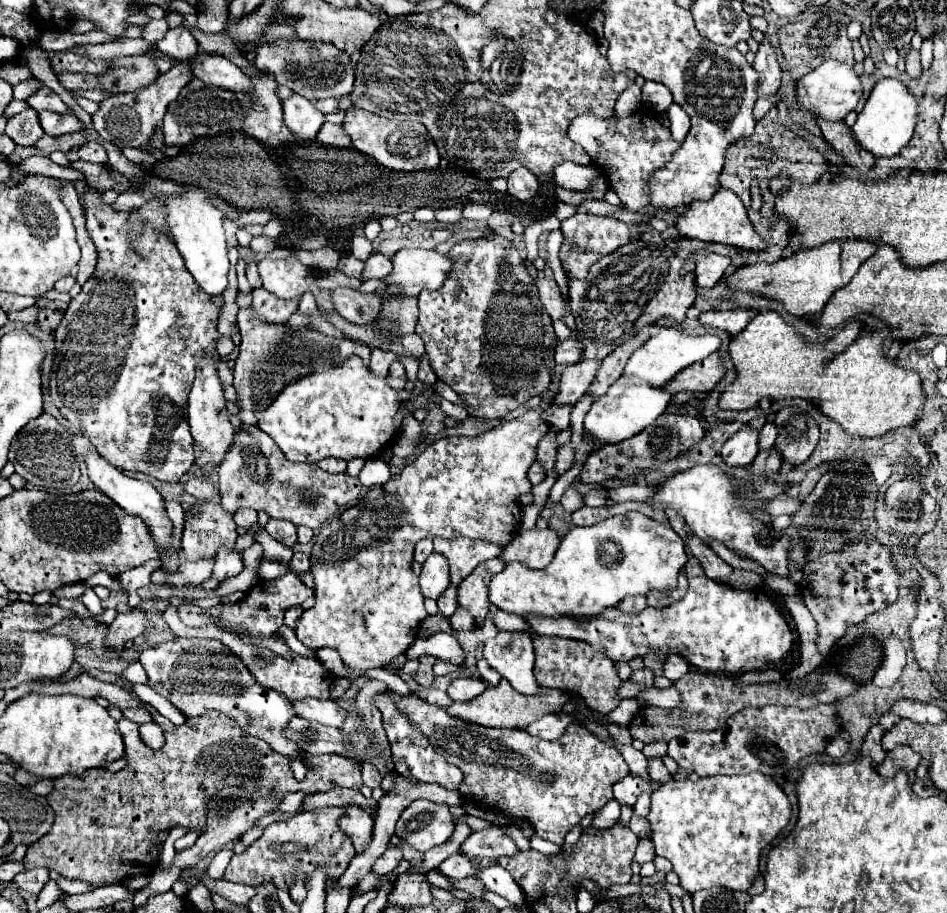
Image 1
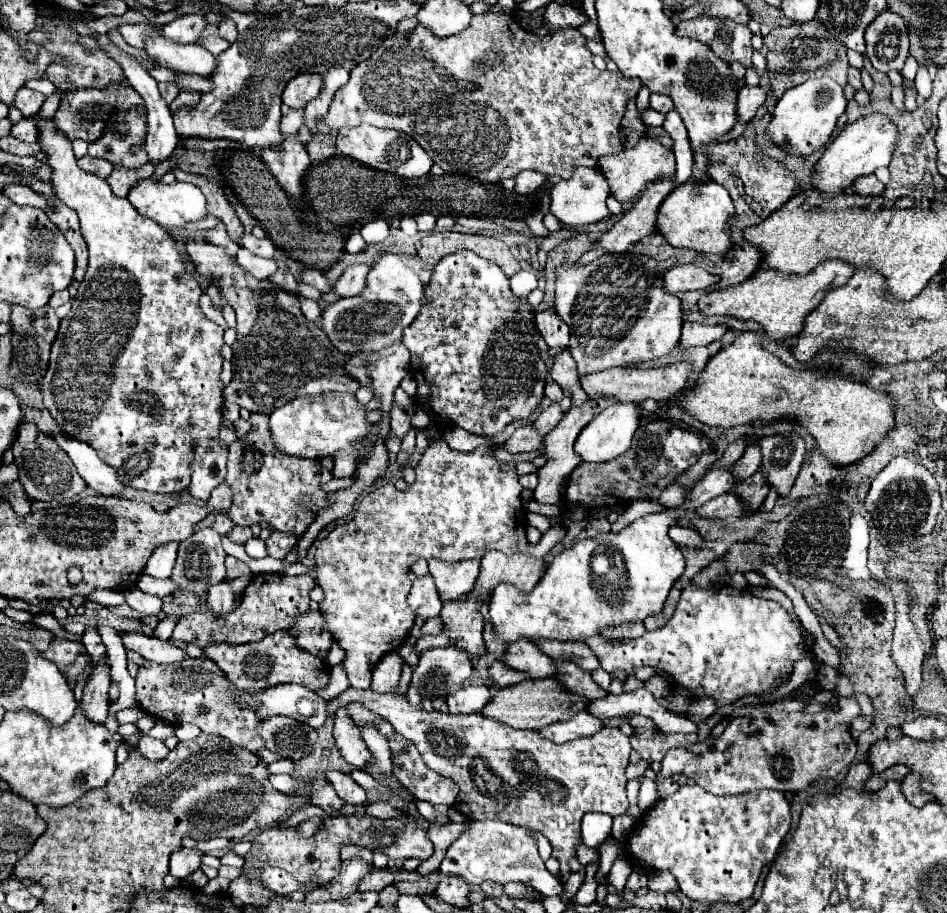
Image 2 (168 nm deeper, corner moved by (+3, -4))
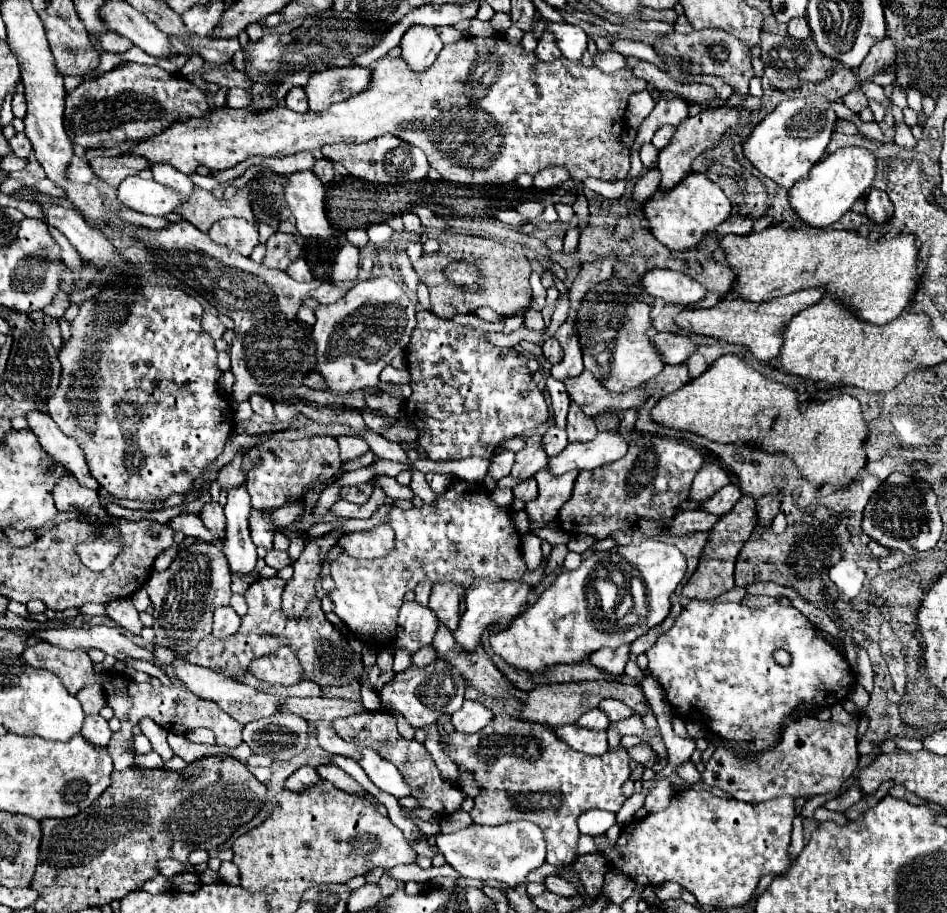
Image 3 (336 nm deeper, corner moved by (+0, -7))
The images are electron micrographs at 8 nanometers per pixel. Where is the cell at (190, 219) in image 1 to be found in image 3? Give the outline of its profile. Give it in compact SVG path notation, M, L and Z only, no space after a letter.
M129 176L119 184L117 198L123 206L151 216L167 216L185 204L179 190L163 186L155 180Z

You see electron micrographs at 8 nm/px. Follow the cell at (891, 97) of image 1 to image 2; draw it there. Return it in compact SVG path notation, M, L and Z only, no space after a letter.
M866 115L850 125L844 127L844 131L826 147L824 155L814 165L812 173L812 185L832 199L838 193L844 193L858 177L872 175L878 167L888 167L896 143L896 125L886 115Z

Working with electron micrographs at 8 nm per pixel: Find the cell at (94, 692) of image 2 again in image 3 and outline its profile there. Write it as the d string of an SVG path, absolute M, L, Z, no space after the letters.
M89 714L85 716L85 722L83 722L83 728L81 728L81 734L97 744L97 746L107 746L109 740L111 740L111 730L109 730L109 722L99 716L99 714Z

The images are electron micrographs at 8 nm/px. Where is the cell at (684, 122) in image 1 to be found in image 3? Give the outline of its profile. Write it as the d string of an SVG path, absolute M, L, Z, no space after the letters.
M671 124L664 125L654 134L651 141L652 144L662 150L669 144L669 142L671 142L671 138L675 136L675 130L677 130L677 128L671 126Z

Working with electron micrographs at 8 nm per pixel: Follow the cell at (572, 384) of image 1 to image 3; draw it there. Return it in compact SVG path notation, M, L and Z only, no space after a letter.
M533 434L525 438L525 448L517 452L515 466L511 470L513 478L531 478L547 466L547 454L543 450L543 434Z

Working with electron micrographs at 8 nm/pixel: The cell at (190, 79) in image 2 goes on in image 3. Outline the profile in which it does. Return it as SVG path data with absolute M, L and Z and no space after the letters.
M229 88L225 98L227 98L227 104L231 108L247 108L247 102L249 102L247 92L243 88Z

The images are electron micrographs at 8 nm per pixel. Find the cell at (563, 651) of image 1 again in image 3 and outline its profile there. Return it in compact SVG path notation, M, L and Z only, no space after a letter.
M605 698L603 700L603 710L607 710L609 718L611 720L623 720L623 718L629 718L631 716L631 708L627 708L623 702L615 700L615 698Z

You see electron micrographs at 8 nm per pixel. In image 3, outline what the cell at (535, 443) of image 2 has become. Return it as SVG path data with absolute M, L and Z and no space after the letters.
M501 450L491 458L491 466L489 466L489 476L493 476L495 480L501 480L505 476L509 476L511 468L515 464L515 452L513 450Z

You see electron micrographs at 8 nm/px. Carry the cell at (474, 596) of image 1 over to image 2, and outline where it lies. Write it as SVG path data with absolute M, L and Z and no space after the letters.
M470 593L464 601L444 603L440 613L444 631L450 635L450 643L474 657L482 657L486 653L482 639L484 619L478 611L482 603L486 603L486 599L480 593Z

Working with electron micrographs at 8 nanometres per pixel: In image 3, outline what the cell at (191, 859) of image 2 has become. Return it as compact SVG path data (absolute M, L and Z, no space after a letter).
M165 858L163 862L159 862L159 872L167 878L173 878L173 876L185 872L185 864L179 860L173 860L173 858Z

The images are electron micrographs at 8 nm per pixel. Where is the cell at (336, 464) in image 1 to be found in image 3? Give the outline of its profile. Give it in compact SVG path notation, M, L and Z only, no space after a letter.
M339 436L336 440L340 450L340 458L343 462L359 458L369 451L367 443L357 436Z

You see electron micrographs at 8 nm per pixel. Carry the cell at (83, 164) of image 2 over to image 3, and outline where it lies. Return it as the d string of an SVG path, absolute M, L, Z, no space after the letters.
M77 156L71 160L69 178L75 180L75 182L85 182L85 184L89 184L89 182L101 182L99 176L91 170L89 162L87 162L87 160L81 160L81 158L77 158Z

